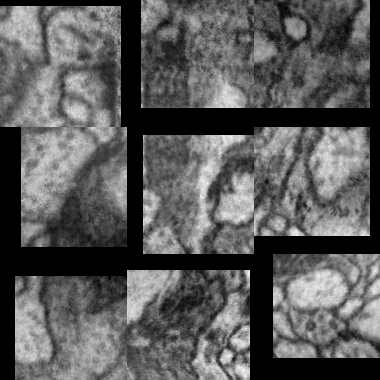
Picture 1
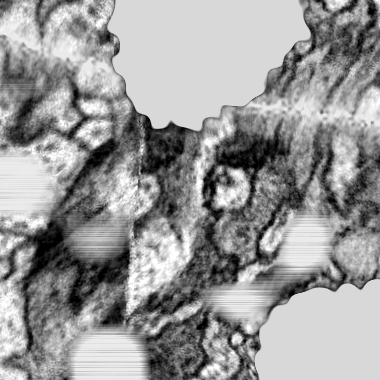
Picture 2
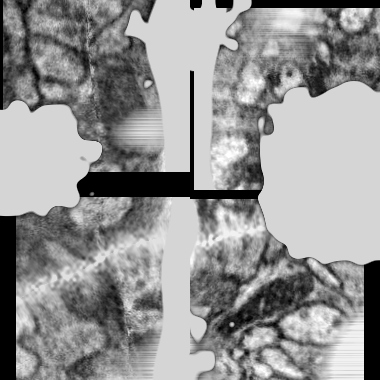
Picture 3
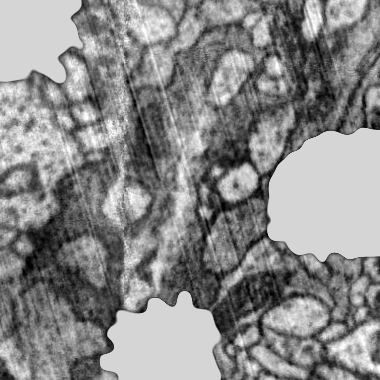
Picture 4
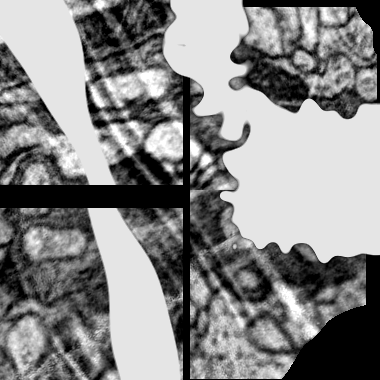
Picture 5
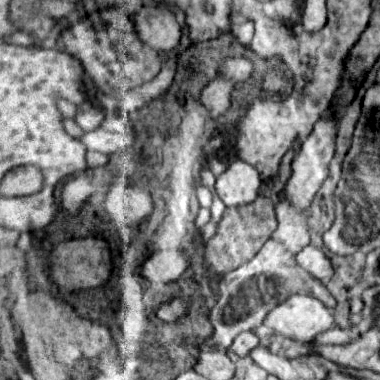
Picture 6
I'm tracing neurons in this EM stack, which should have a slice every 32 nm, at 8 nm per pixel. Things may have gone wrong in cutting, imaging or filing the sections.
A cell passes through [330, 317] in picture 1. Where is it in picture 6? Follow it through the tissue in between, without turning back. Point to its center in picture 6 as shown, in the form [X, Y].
[288, 349]

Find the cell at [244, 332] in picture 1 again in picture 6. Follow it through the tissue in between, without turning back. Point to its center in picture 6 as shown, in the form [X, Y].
[245, 343]

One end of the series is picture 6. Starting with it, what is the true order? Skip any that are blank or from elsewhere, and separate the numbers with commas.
6, 5, 4, 3, 2, 1

